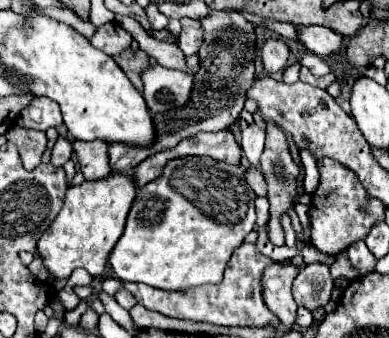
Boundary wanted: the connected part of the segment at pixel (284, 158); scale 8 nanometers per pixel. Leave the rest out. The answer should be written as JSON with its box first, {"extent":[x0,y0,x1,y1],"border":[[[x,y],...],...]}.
{"extent":[261,121,299,245],"border":[[[265,121],[265,151],[261,155],[261,169],[263,169],[263,175],[265,175],[265,181],[267,181],[267,189],[269,189],[269,203],[271,203],[271,219],[267,223],[267,235],[269,235],[269,241],[273,245],[285,245],[285,237],[283,237],[283,229],[281,229],[281,215],[287,213],[287,209],[291,205],[295,205],[295,199],[297,199],[297,177],[299,177],[299,165],[291,159],[291,153],[289,153],[289,147],[287,147],[287,139],[285,139],[285,133],[271,121]]]}

